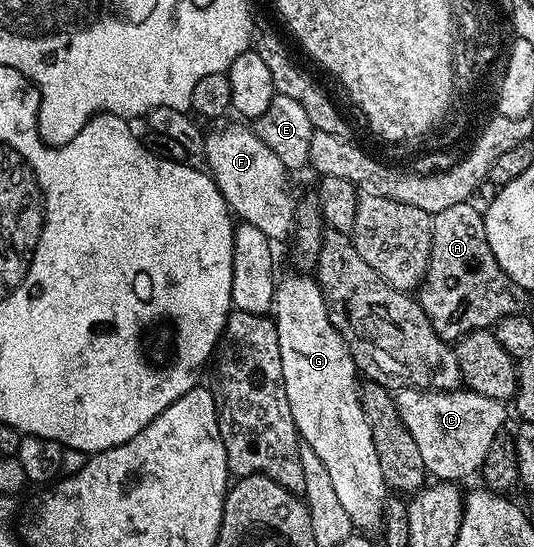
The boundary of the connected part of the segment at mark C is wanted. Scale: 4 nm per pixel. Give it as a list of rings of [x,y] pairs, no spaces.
[[[401,389],[394,394],[395,406],[409,431],[428,474],[443,483],[459,483],[470,473],[478,474],[489,443],[504,432],[508,406],[504,402],[470,391],[440,393],[437,389]]]

